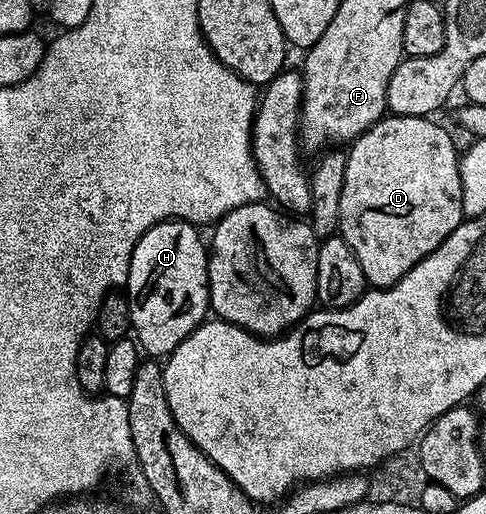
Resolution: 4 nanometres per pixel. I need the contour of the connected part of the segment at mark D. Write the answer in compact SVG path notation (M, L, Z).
M387 115L366 131L363 136L358 137L349 145L346 152L346 169L344 170L344 190L340 194L340 222L338 223L338 232L342 239L348 242L348 246L353 250L356 262L360 262L360 270L364 270L364 278L371 289L390 288L408 270L412 270L428 254L432 254L456 230L456 226L462 223L462 183L460 182L460 170L458 161L460 159L459 149L454 149L454 140L438 124L433 124L433 119L424 116L396 116Z

